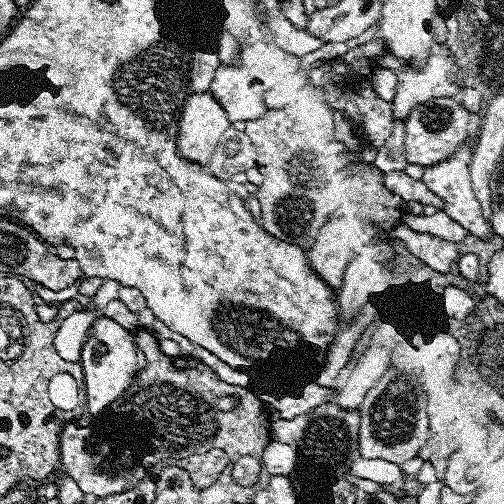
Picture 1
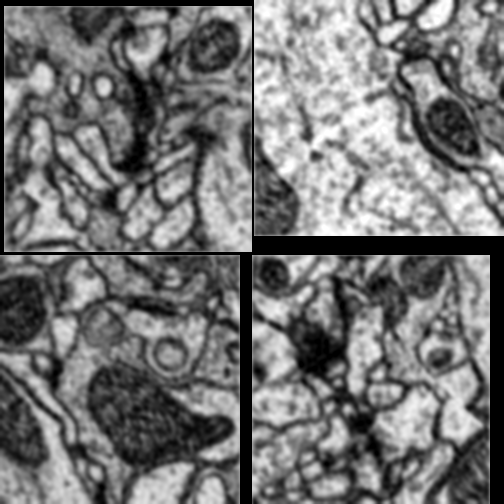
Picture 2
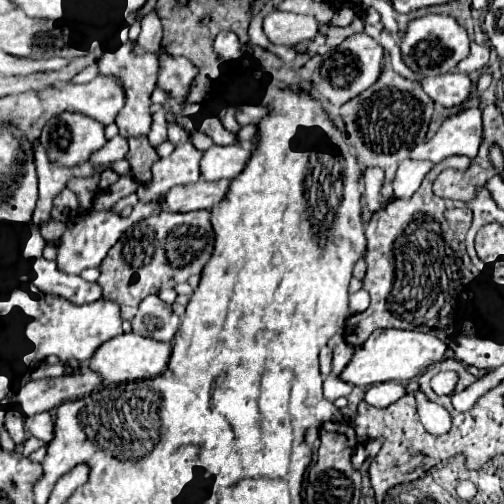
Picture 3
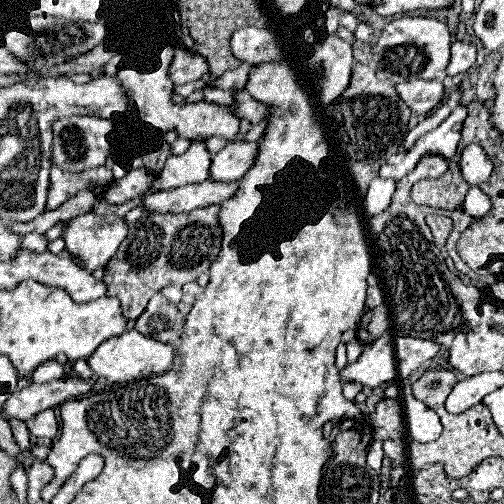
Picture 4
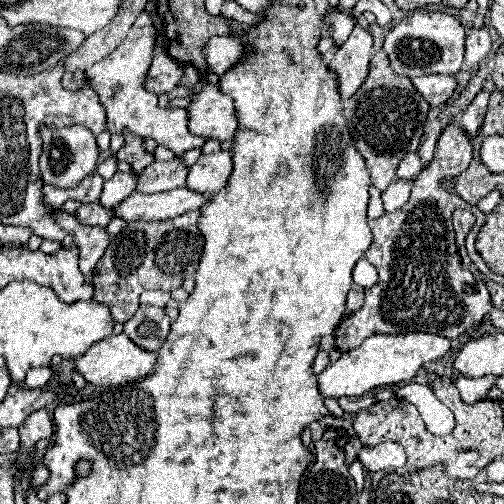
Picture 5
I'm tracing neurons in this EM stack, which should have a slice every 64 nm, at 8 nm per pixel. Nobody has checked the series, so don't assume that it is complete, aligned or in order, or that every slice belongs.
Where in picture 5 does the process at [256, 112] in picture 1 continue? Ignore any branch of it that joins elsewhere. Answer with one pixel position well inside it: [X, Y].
[29, 325]

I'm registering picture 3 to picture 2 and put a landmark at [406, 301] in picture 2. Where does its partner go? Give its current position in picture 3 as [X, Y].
[159, 255]

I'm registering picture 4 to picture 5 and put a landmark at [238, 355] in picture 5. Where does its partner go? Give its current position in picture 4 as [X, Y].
[253, 350]

